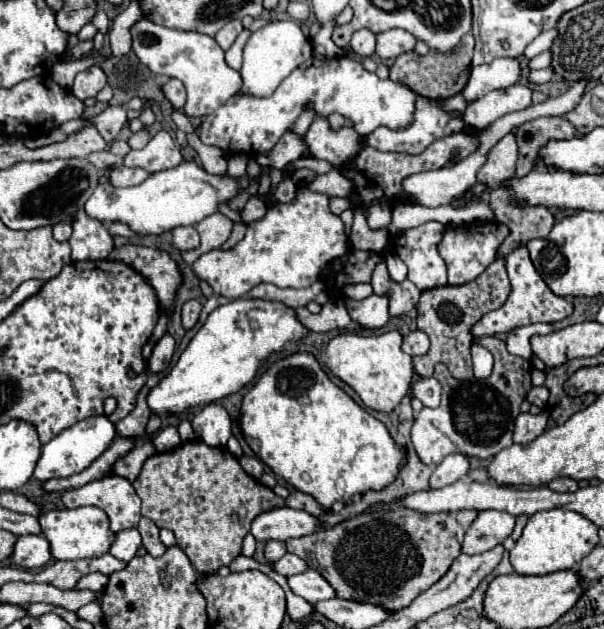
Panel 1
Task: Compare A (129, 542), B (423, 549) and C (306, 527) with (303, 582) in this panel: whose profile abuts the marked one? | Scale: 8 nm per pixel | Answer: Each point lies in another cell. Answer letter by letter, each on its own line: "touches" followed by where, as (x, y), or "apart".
A: apart
B: touches (325, 579)
C: apart

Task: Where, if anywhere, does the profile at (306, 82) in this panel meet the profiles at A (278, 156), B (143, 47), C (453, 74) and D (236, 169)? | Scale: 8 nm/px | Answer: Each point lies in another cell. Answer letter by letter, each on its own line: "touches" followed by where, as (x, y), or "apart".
A: touches (274, 145)
B: touches (219, 107)
C: touches (404, 84)
D: touches (239, 153)

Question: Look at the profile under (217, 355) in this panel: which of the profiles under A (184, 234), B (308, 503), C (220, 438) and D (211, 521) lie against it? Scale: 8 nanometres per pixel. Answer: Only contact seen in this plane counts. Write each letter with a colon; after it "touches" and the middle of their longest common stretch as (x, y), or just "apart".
A: apart
B: apart
C: touches (207, 404)
D: apart

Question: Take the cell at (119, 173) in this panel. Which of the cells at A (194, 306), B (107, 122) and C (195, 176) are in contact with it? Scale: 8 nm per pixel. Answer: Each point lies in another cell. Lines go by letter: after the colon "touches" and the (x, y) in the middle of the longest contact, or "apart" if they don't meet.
A: apart
B: apart
C: touches (130, 185)

